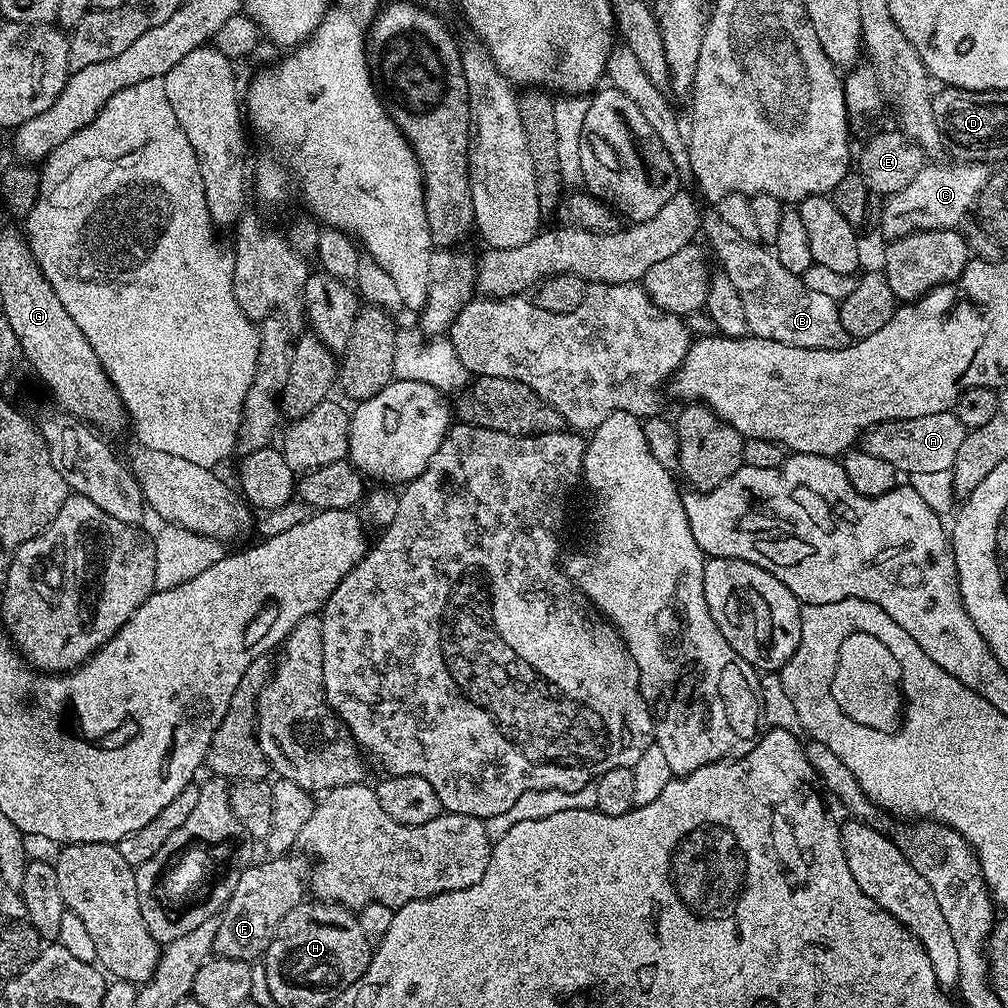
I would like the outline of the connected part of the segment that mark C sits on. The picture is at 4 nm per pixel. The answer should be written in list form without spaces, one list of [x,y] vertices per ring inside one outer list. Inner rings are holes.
[[[940,162],[925,163],[924,168],[918,170],[914,182],[910,182],[910,186],[905,186],[903,190],[898,190],[883,201],[878,212],[878,229],[885,236],[885,241],[891,242],[915,232],[959,229],[964,215],[971,208],[973,211],[974,205],[980,199],[981,190],[993,173],[993,169],[987,164],[936,163]]]

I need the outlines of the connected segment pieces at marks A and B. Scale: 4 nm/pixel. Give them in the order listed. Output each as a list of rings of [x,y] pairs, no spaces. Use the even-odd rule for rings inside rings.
[[[949,410],[942,414],[926,414],[922,418],[902,418],[875,424],[862,433],[858,446],[866,454],[874,454],[890,462],[897,473],[909,478],[919,473],[951,471],[954,458],[958,458],[965,431],[964,423],[956,417],[955,411]]]
[[[714,210],[701,215],[700,232],[710,244],[715,261],[717,258],[721,263],[722,271],[741,296],[751,335],[806,349],[847,347],[850,337],[842,326],[839,303],[806,286],[803,277],[787,270],[769,247],[743,237]]]

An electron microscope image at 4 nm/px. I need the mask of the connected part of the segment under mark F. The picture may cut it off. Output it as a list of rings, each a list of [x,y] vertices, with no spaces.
[[[289,855],[287,858],[268,858],[272,860],[264,860],[261,864],[249,863],[248,867],[244,869],[242,878],[238,878],[238,886],[218,918],[220,925],[213,944],[215,955],[249,962],[259,961],[263,957],[282,918],[286,918],[286,914],[290,914],[290,910],[294,910],[294,906],[305,903],[304,888],[306,892],[306,885],[310,880],[310,860],[307,855],[299,855]]]

